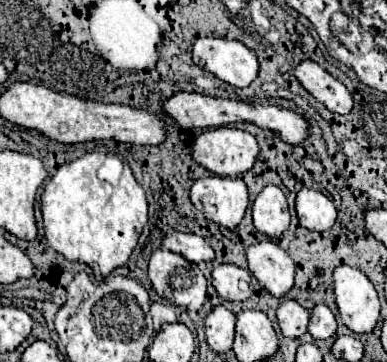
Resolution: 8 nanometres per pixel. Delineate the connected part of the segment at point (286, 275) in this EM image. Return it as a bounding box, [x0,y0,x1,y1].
[247,241,295,297]

